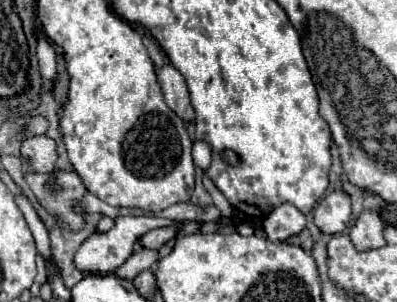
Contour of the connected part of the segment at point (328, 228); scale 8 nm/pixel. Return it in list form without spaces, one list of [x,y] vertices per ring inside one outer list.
[[[341,190],[331,192],[317,204],[313,216],[315,216],[315,226],[323,234],[341,234],[351,224],[351,200]]]

